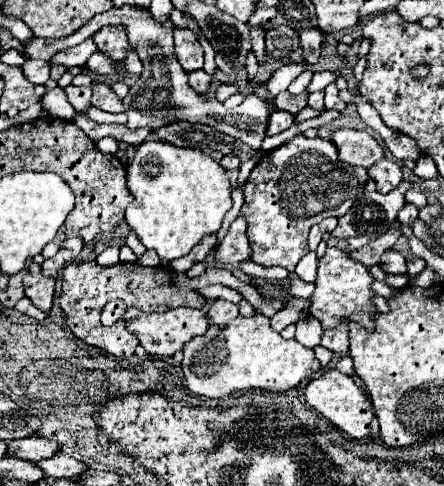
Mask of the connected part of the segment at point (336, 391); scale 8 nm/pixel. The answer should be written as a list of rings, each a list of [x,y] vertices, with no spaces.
[[[336,368],[326,370],[324,374],[320,374],[318,378],[308,382],[308,386],[304,390],[304,396],[306,396],[306,402],[308,402],[310,408],[314,408],[324,418],[328,418],[336,428],[340,428],[348,436],[352,436],[356,440],[368,438],[370,422],[374,418],[374,410],[372,410],[372,402],[370,402],[366,390],[358,388],[354,378],[338,372]]]

